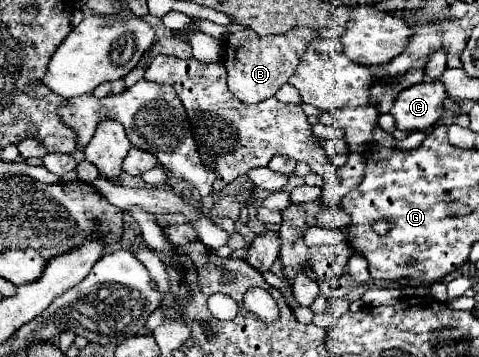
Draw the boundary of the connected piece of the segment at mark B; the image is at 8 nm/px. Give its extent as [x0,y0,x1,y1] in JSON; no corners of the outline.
[225,27,317,103]

